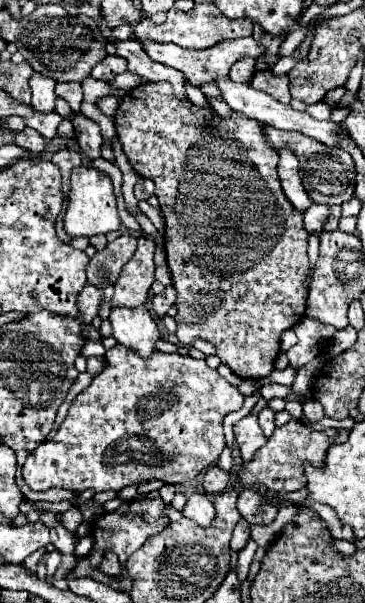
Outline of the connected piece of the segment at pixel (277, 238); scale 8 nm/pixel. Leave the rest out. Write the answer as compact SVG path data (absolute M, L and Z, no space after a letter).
M147 82L139 84L137 88L129 90L117 108L115 114L115 128L117 128L117 138L123 144L123 150L133 166L133 170L143 176L151 178L155 182L155 196L159 198L161 204L161 214L165 218L165 254L167 254L167 264L171 270L173 278L173 288L177 290L177 338L181 344L191 346L195 340L205 340L211 342L217 348L217 356L221 358L223 364L227 364L237 376L241 378L265 378L273 372L275 358L281 350L281 332L289 330L295 326L301 316L305 314L305 298L307 290L303 288L303 280L309 274L309 258L307 258L307 238L309 232L303 226L303 214L299 214L291 202L285 198L279 178L277 178L277 150L265 140L261 132L261 122L253 118L245 118L243 114L231 114L231 120L223 120L217 114L197 108L197 106L183 106L169 82Z

